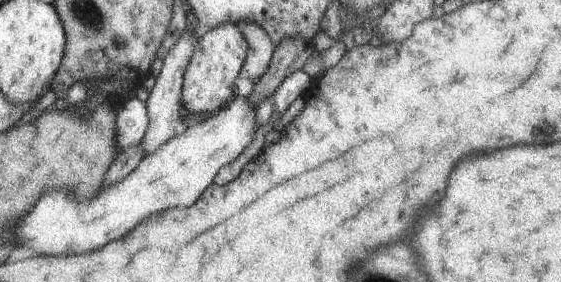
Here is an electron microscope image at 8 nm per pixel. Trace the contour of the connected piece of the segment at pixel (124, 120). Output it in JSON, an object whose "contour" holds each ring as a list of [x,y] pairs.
{"contour":[[[136,97],[125,100],[117,114],[117,150],[121,154],[129,146],[137,146],[149,128],[147,103]]]}

